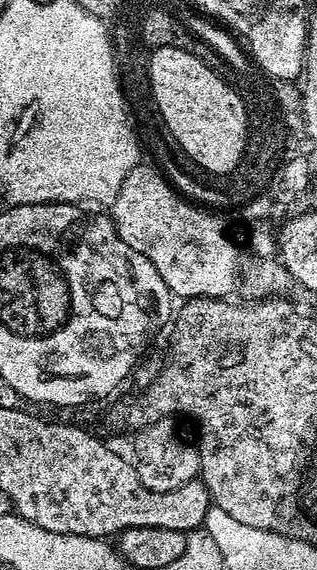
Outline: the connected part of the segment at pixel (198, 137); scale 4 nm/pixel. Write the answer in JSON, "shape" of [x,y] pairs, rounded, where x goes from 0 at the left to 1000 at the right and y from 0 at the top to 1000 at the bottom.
{"shape":[[[495,82],[473,95],[470,161],[476,160],[479,170],[489,172],[489,188],[502,193],[530,233],[543,237],[536,242],[549,256],[596,275],[628,279],[647,293],[735,300],[741,279],[754,279],[754,258],[767,258],[767,188],[754,188],[763,165],[738,151],[710,153],[700,147],[707,133],[694,126],[659,121],[647,107],[609,100],[609,93],[584,86]]]}

